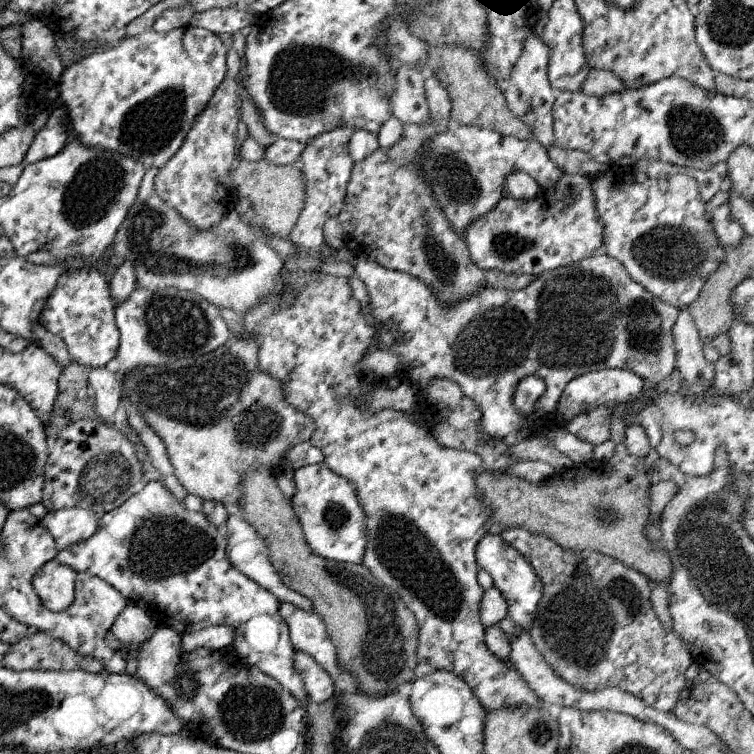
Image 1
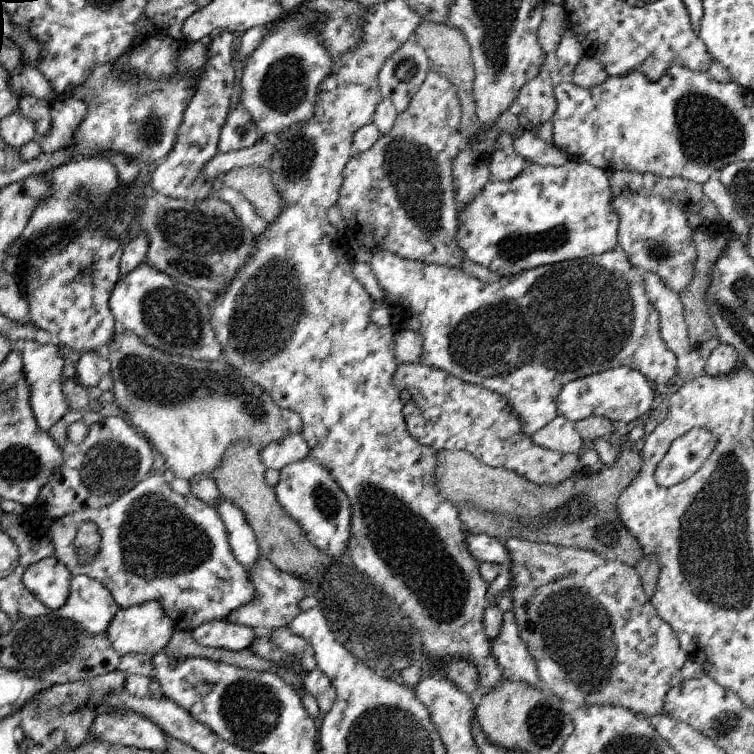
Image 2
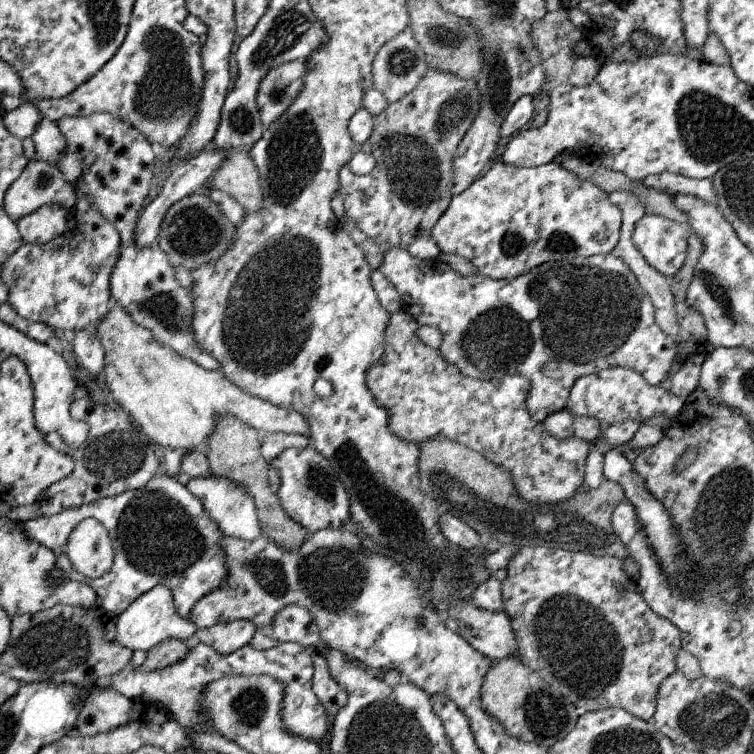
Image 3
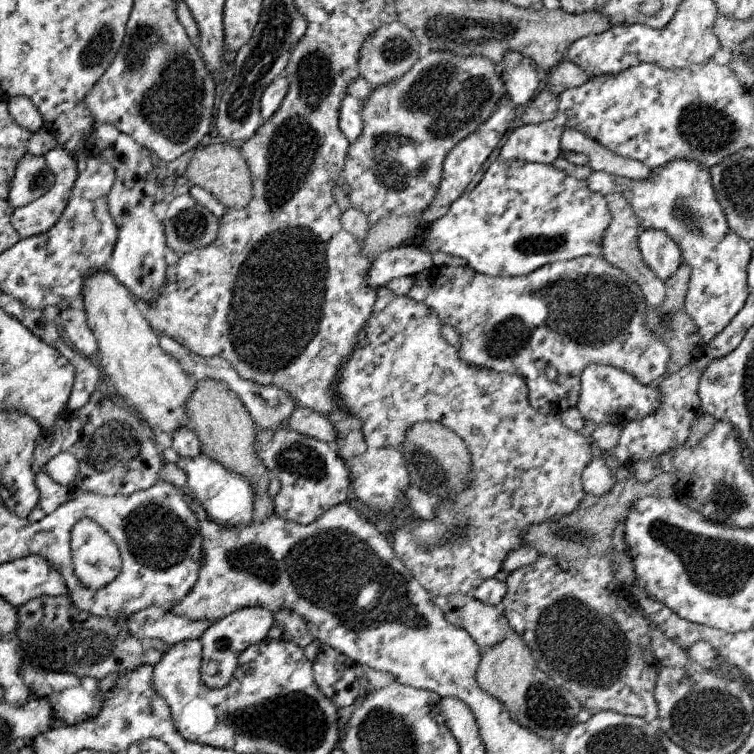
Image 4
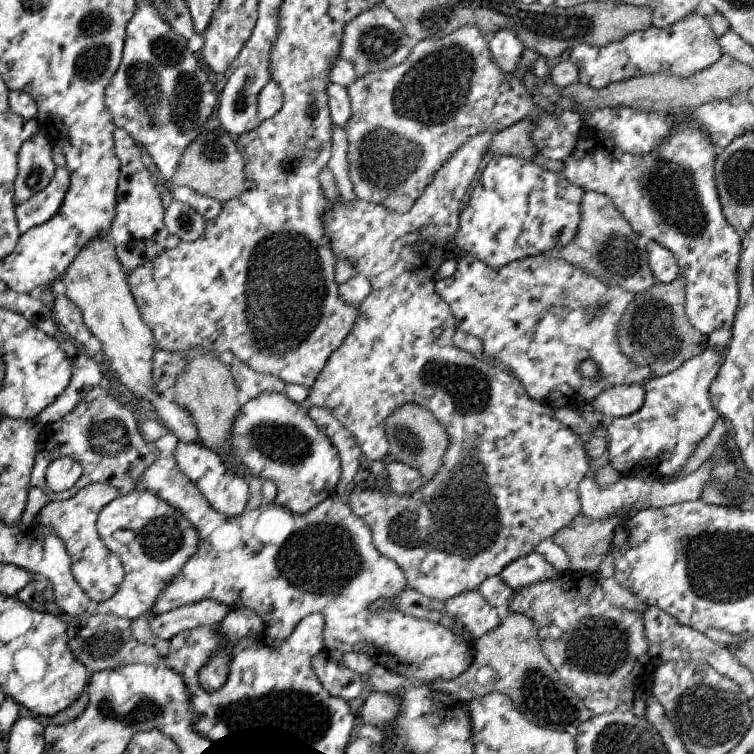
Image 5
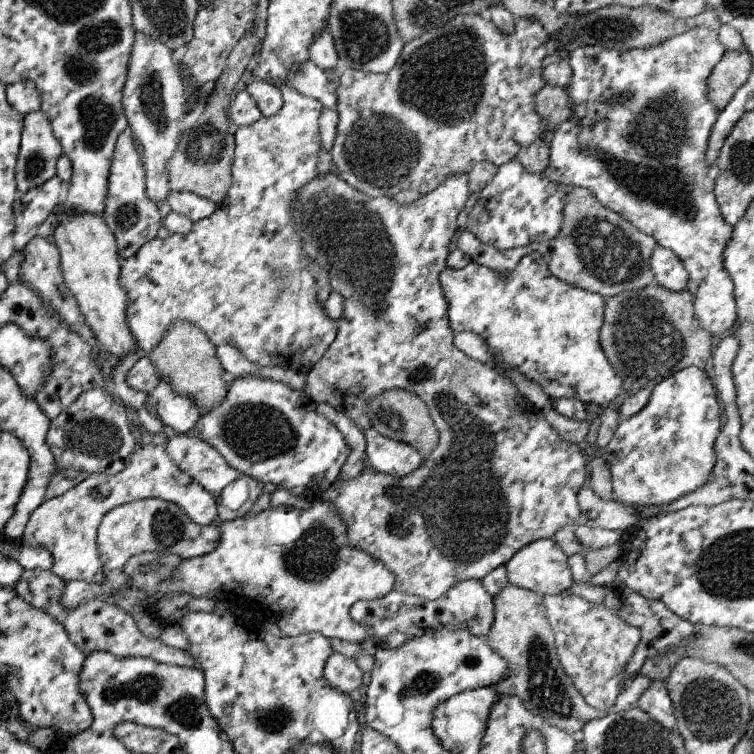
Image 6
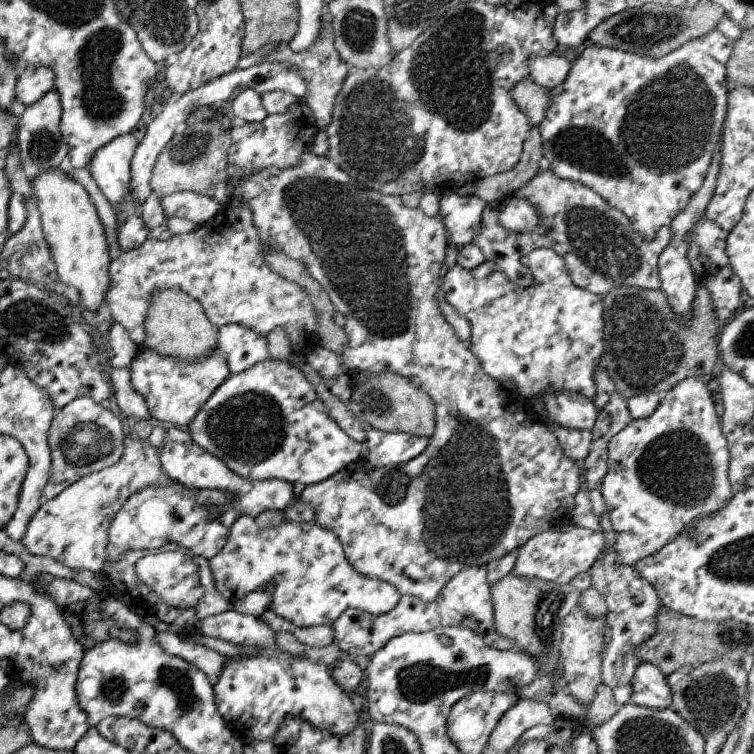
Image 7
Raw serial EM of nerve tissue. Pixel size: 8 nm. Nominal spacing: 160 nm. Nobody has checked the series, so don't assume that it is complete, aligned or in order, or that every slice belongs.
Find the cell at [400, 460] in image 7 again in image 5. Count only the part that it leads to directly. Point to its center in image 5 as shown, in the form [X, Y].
[403, 479]

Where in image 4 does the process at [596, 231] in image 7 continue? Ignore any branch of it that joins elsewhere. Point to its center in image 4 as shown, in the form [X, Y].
[620, 245]

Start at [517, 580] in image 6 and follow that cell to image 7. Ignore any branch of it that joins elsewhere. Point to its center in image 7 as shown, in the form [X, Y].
[554, 556]

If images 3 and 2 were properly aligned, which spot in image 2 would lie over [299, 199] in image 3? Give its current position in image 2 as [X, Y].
[299, 199]

